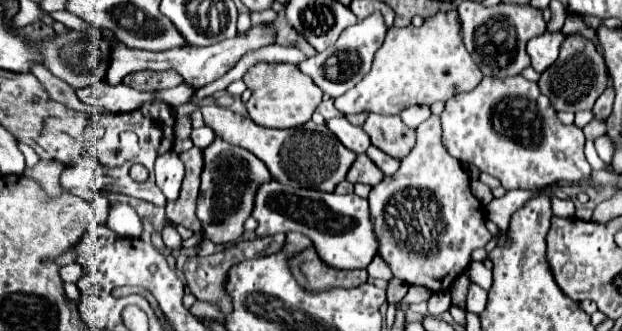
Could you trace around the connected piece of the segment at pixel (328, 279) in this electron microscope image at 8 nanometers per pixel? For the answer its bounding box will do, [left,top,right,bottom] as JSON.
[296,247,368,293]

